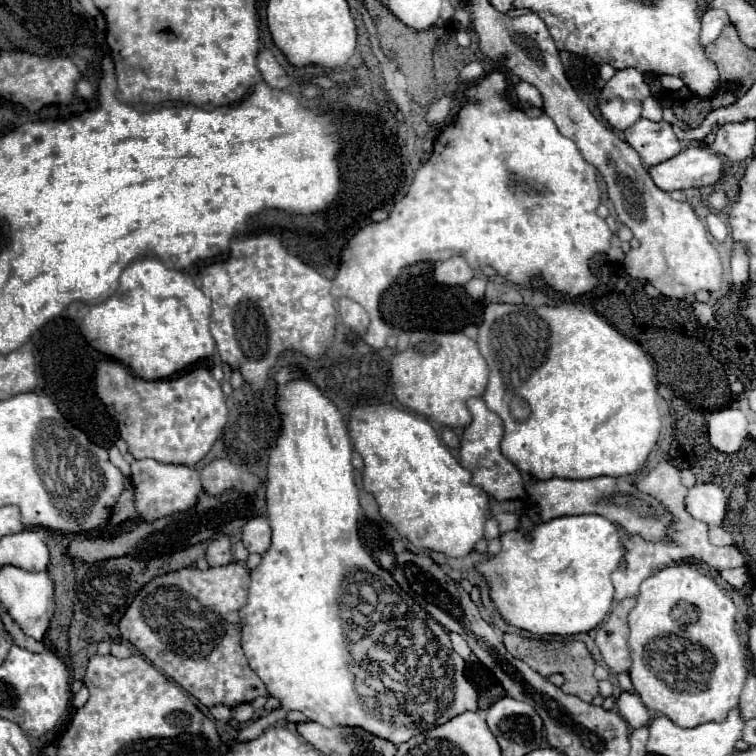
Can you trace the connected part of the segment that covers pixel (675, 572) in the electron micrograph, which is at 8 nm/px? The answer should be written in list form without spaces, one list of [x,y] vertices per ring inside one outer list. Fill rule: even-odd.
[[[685,562],[656,570],[640,586],[638,604],[628,614],[632,658],[630,678],[642,704],[668,716],[682,728],[694,728],[702,722],[722,722],[738,706],[748,670],[744,668],[744,648],[736,630],[736,606],[728,592],[716,584],[703,563]]]

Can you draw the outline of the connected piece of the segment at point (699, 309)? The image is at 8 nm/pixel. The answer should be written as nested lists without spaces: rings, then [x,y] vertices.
[[[694,304],[694,314],[698,316],[698,324],[704,326],[704,328],[710,328],[714,330],[716,328],[716,318],[712,314],[712,308],[708,304]]]

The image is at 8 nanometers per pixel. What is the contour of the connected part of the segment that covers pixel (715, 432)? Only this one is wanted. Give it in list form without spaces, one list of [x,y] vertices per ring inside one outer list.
[[[724,408],[708,416],[710,444],[726,454],[738,452],[748,438],[748,418],[736,408]]]

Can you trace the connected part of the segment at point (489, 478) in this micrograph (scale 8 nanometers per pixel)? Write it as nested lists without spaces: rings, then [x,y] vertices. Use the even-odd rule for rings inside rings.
[[[470,398],[468,410],[472,414],[472,424],[462,434],[462,446],[460,446],[460,466],[470,470],[472,482],[476,486],[482,486],[488,496],[494,496],[496,500],[508,500],[508,498],[522,498],[526,496],[524,490],[524,478],[518,472],[518,468],[500,452],[500,440],[504,434],[504,426],[498,414],[486,408],[482,398]]]

